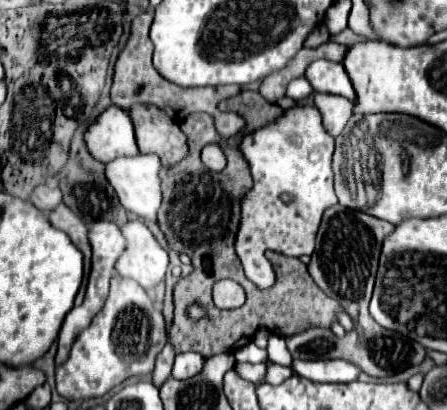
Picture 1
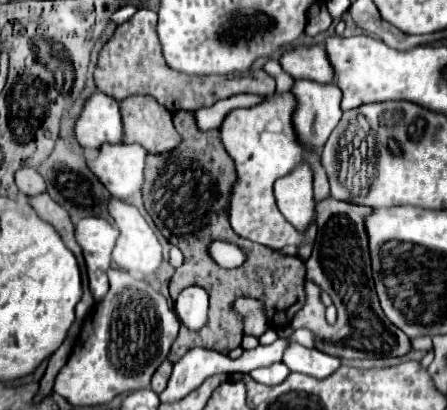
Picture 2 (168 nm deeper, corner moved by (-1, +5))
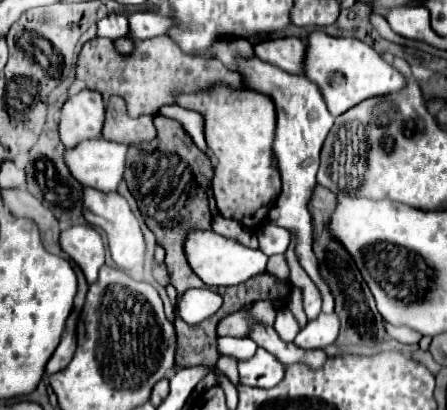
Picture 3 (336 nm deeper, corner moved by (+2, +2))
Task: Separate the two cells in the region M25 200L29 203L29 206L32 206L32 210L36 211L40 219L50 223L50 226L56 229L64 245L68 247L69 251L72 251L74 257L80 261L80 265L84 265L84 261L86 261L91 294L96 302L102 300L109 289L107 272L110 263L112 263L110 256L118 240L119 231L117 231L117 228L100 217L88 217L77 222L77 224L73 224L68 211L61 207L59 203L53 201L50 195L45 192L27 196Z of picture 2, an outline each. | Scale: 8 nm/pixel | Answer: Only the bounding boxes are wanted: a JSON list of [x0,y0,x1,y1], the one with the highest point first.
[[25,192,84,265],[75,217,118,302]]

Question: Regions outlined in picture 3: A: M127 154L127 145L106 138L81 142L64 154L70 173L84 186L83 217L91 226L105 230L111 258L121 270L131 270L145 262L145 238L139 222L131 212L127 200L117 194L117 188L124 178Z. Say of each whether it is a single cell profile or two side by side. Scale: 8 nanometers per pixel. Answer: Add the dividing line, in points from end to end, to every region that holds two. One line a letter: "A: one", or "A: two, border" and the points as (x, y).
A: two, border (84, 187), (90, 186), (100, 191), (116, 192)

